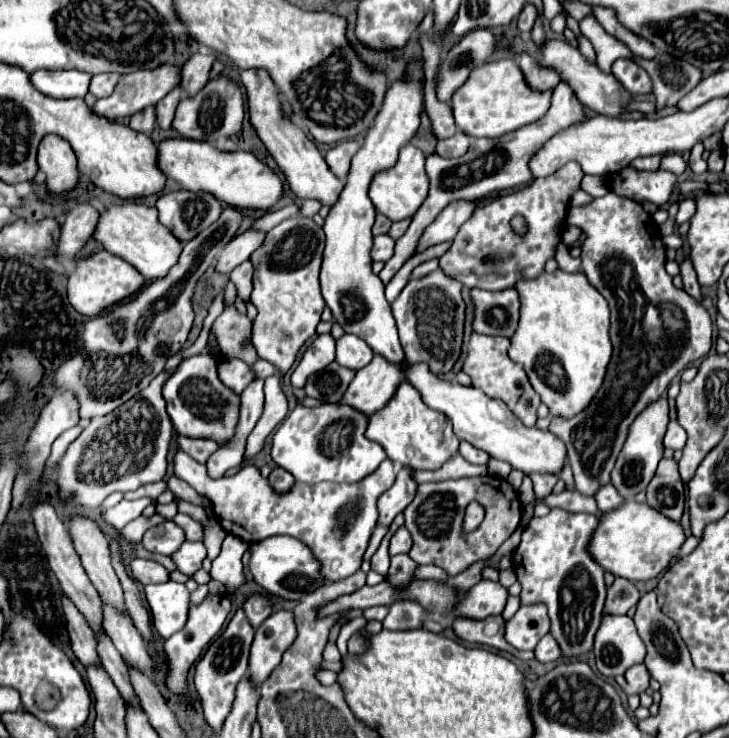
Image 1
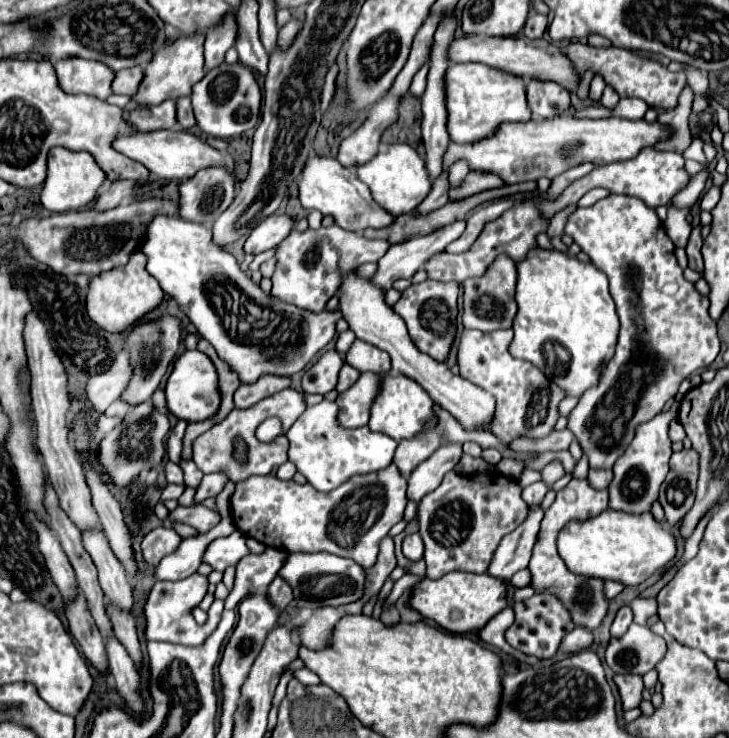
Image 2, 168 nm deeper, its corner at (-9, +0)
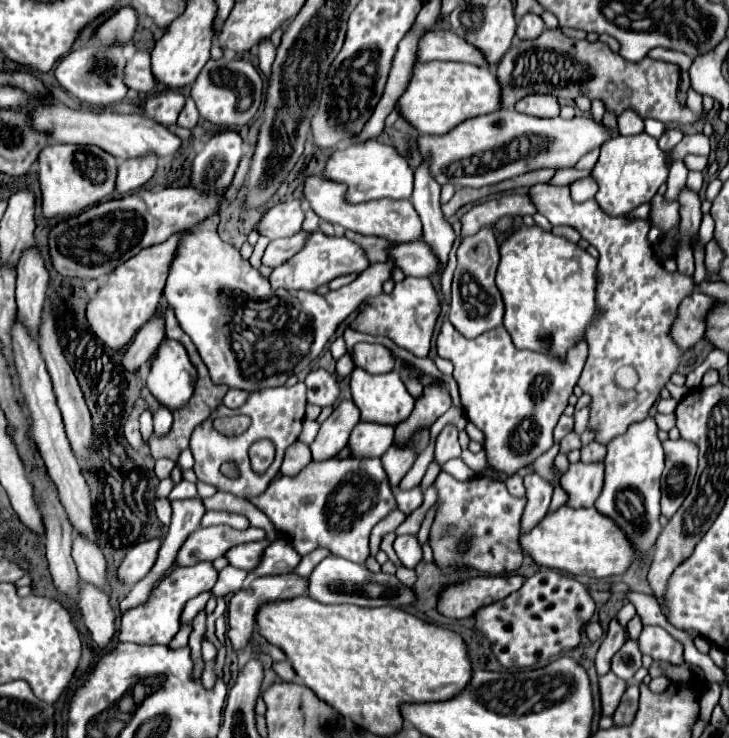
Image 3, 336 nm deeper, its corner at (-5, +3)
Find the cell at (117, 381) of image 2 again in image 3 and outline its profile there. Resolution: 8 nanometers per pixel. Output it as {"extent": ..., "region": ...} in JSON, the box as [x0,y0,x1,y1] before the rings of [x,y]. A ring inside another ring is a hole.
{"extent":[121,312,165,372],"region":[[[157,312],[149,322],[141,326],[141,330],[131,340],[131,344],[127,346],[127,352],[123,352],[123,358],[121,358],[121,364],[127,372],[135,372],[139,366],[143,366],[151,358],[151,354],[159,348],[165,336],[163,324],[165,322],[161,320],[161,314]]]}

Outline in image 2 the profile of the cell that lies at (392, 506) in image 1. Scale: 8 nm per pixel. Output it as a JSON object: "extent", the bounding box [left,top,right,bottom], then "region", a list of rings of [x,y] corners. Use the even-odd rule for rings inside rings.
{"extent":[407,443,463,501],"region":[[[447,443],[439,447],[429,459],[425,459],[421,465],[415,467],[411,473],[407,497],[413,501],[421,501],[427,493],[439,487],[445,473],[449,473],[459,461],[461,461],[463,449],[459,443]]]}

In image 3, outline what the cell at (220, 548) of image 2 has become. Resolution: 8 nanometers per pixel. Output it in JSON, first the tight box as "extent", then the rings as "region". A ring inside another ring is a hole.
{"extent":[223,540,269,570],"region":[[[261,540],[261,542],[253,542],[253,544],[239,544],[239,546],[229,548],[223,556],[235,568],[253,570],[253,566],[257,566],[257,562],[259,562],[263,548],[267,548],[267,546],[269,546],[269,540]]]}

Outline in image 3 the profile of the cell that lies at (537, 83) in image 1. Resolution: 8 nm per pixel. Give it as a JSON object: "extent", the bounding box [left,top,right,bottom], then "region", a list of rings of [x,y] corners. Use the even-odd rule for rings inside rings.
{"extent":[515,94,559,116],"region":[[[529,94],[515,104],[517,112],[525,112],[529,116],[559,116],[559,100],[549,94]]]}

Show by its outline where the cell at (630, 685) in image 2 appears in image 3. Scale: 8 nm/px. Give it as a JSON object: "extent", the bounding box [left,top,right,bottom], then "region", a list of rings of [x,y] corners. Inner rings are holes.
{"extent":[599,672,627,714],"region":[[[607,672],[599,678],[599,688],[601,688],[601,706],[603,714],[613,714],[627,690],[627,682],[613,676],[613,672]]]}

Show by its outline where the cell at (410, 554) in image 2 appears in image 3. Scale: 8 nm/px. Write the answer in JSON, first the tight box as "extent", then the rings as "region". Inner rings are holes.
{"extent":[393,534,421,568],"region":[[[409,534],[407,536],[397,536],[393,548],[395,548],[395,552],[397,552],[397,556],[399,556],[399,560],[405,568],[415,568],[419,564],[421,546],[417,542],[417,536],[409,536]]]}

